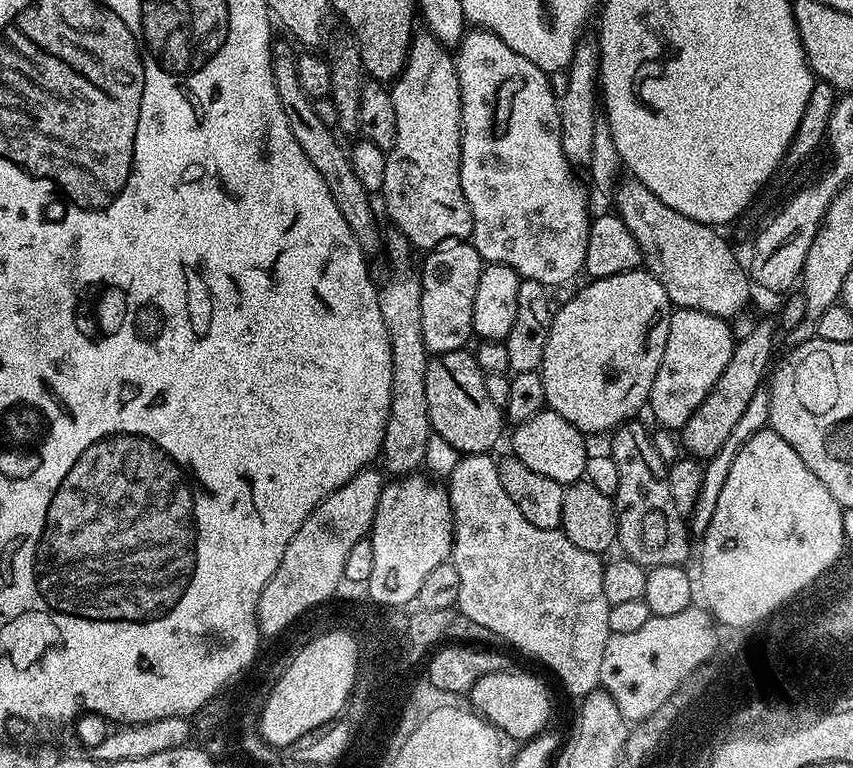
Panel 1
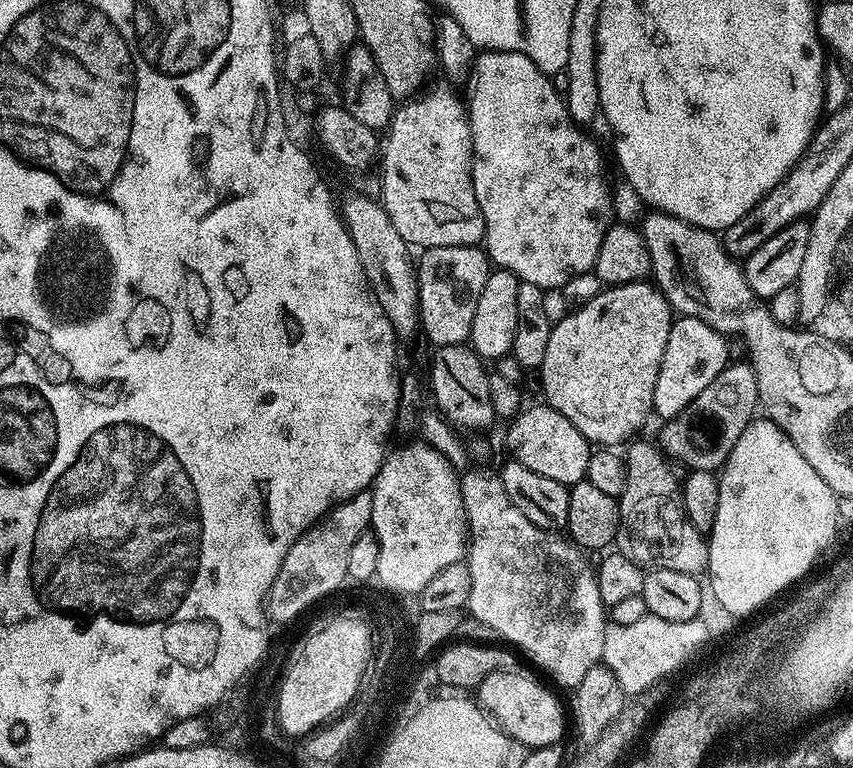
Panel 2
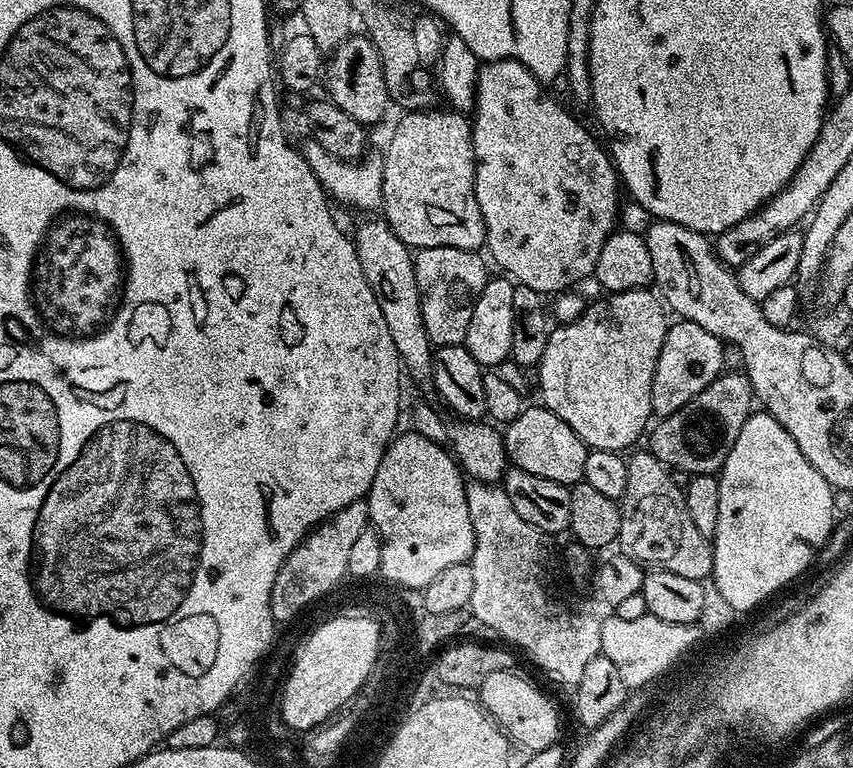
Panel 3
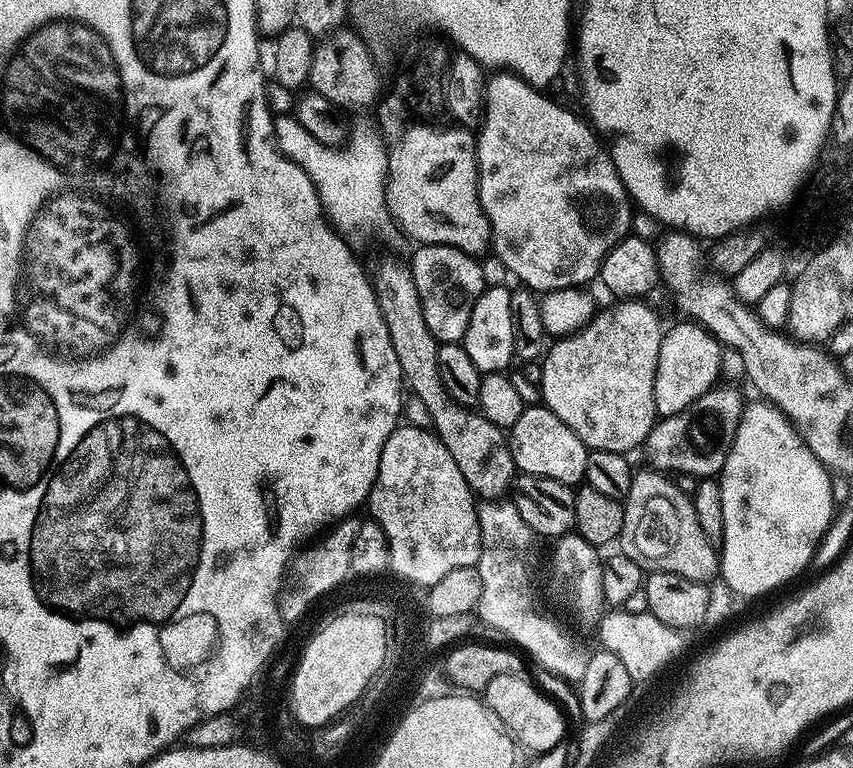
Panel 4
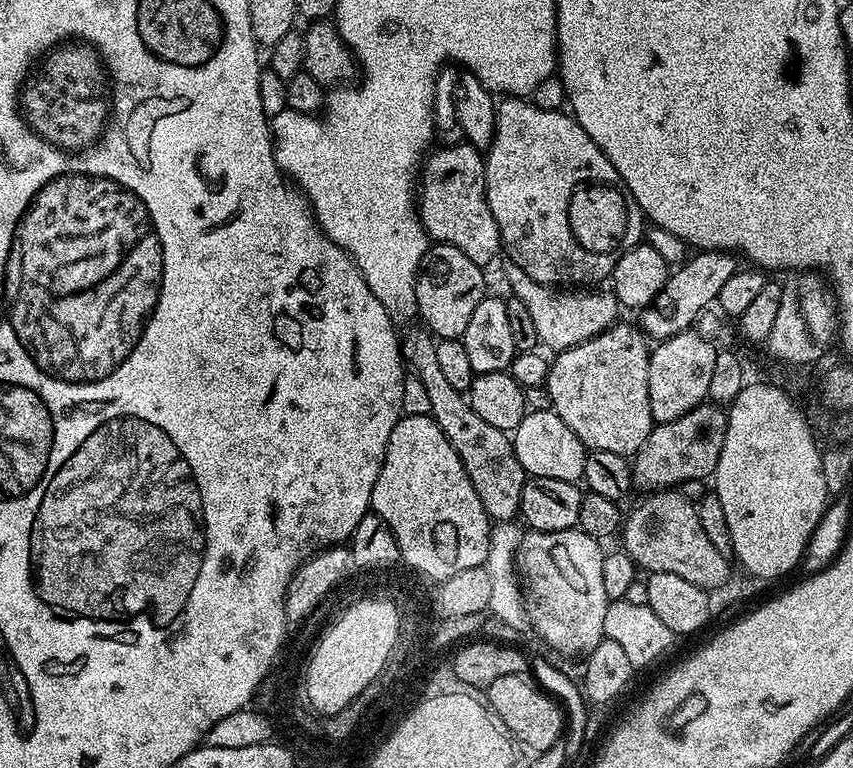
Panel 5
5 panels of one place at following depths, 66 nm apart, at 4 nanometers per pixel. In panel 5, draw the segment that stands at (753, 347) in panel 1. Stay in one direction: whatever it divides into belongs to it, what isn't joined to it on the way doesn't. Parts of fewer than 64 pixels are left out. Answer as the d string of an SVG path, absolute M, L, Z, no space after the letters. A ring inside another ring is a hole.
M711 402L699 404L674 422L656 424L631 461L633 485L641 488L641 493L651 494L675 489L688 479L707 481L718 466L718 458L726 442L727 425L727 411Z

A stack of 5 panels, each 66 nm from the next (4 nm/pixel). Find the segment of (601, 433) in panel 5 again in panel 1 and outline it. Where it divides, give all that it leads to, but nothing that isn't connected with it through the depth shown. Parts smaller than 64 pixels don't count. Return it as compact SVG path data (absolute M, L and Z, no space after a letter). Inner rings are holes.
M643 267L587 282L589 284L577 296L570 297L561 308L559 305L555 309L538 374L542 378L545 405L551 411L562 414L562 418L579 432L608 434L633 419L636 411L649 403L652 383L666 350L674 305L660 279Z

